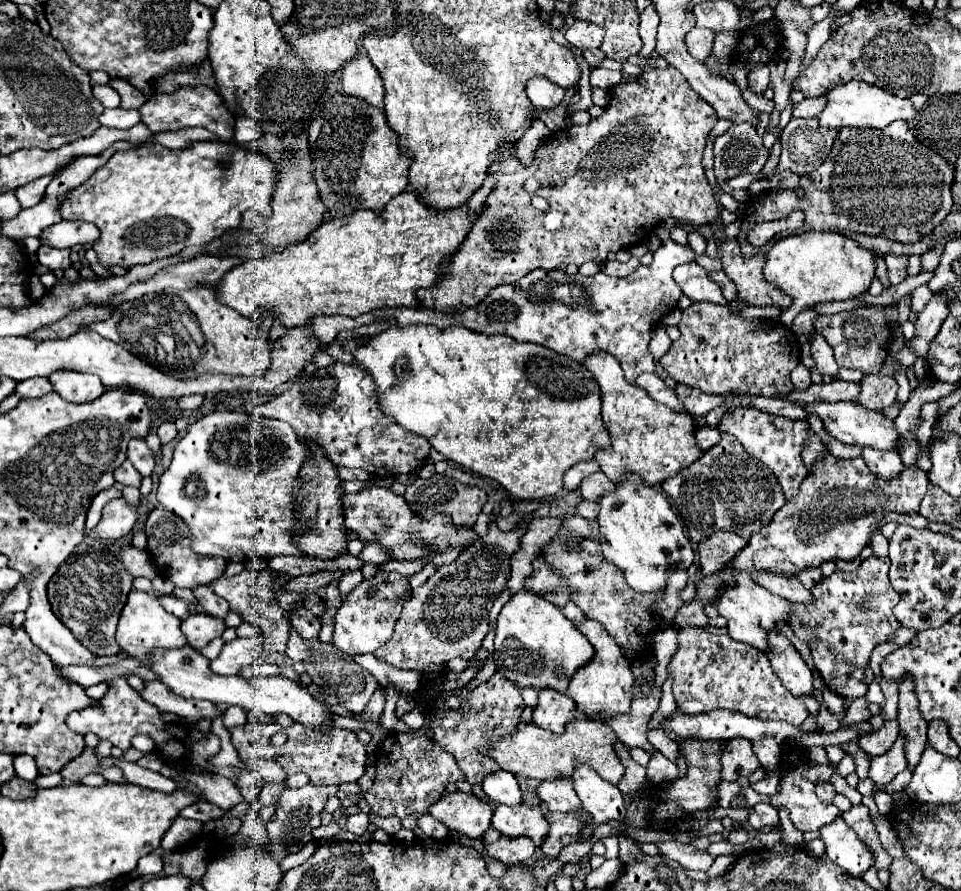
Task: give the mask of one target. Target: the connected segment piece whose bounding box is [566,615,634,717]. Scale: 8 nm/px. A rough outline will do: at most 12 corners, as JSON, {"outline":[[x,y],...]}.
{"outline":[[600,621],[574,625],[594,657],[568,685],[588,717],[628,713],[634,675]]}

